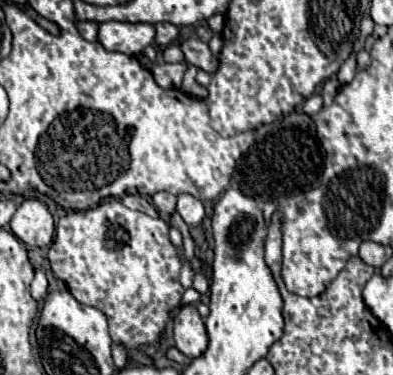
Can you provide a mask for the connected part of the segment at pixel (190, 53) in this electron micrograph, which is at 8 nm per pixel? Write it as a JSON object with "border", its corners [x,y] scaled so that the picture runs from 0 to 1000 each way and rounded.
{"border":[[[473,104],[458,115],[458,131],[468,141],[468,157],[494,173],[494,179],[509,179],[529,195],[545,195],[550,179],[555,179],[555,157],[539,152],[534,131],[524,115],[514,115],[509,104]]]}

